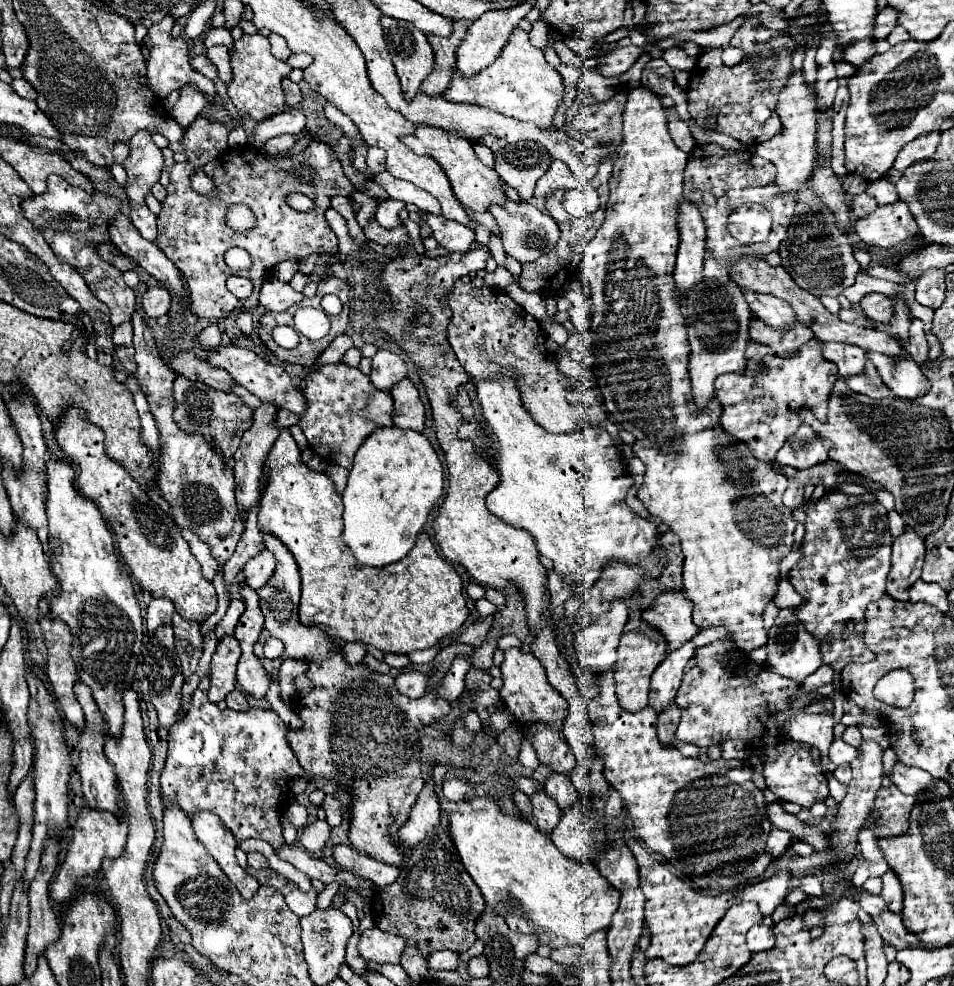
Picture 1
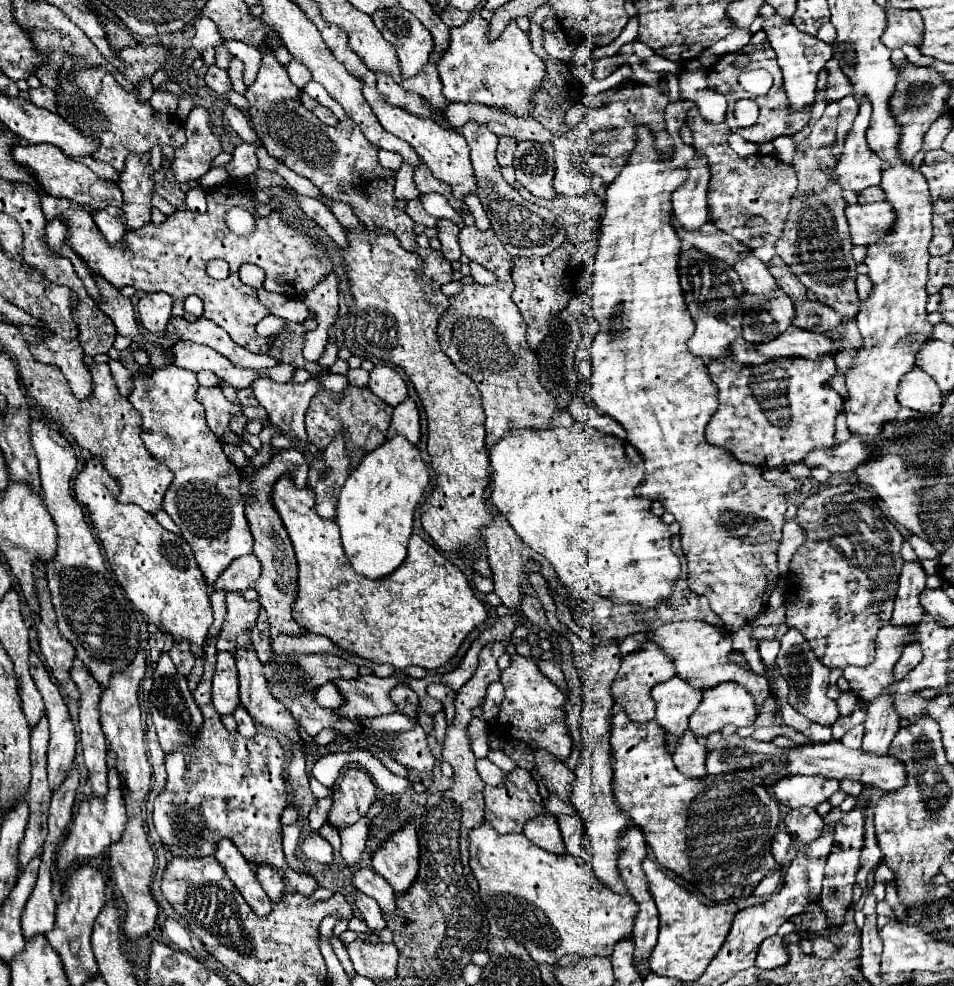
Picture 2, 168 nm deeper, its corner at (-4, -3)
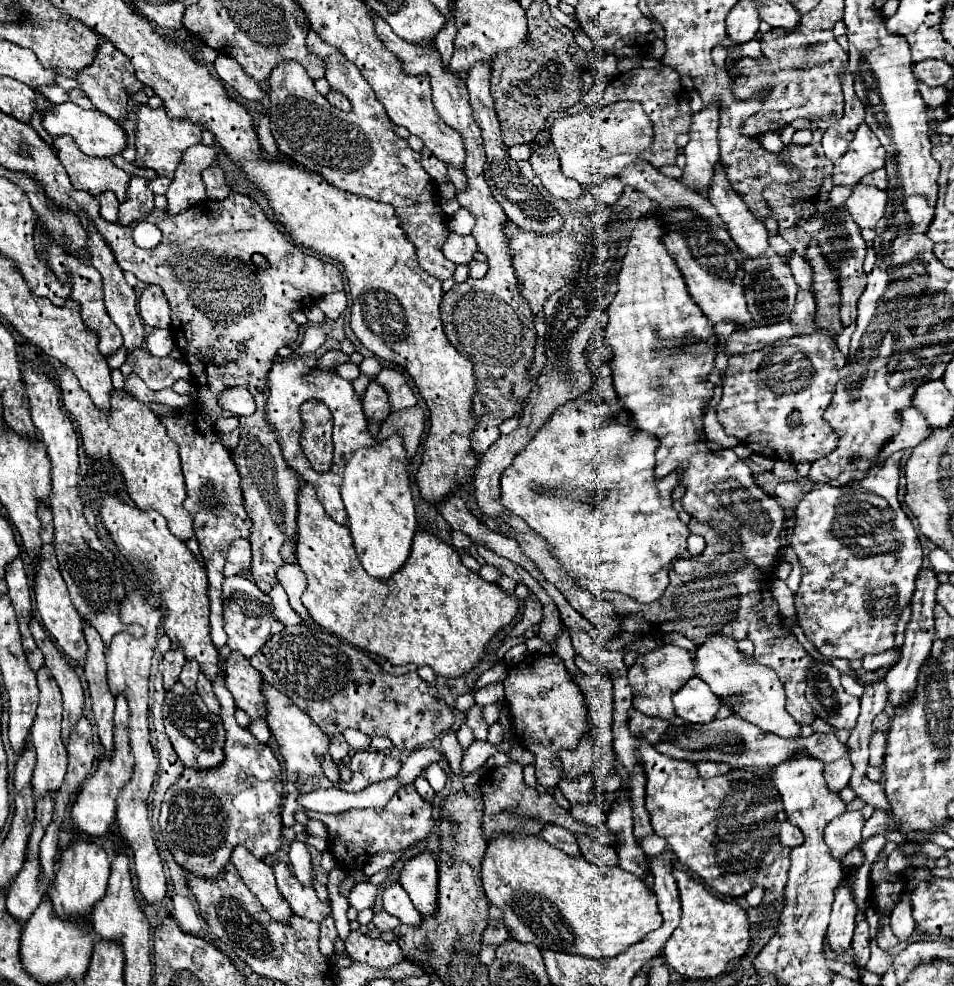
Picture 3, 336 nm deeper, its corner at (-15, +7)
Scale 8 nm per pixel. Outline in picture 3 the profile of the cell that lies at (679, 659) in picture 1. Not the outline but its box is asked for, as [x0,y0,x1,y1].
[673,678,721,724]

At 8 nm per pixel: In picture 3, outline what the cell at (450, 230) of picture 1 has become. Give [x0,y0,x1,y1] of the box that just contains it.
[441,232,477,264]

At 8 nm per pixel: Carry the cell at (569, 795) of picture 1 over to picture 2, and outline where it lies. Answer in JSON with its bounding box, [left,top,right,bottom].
[558,814,584,860]

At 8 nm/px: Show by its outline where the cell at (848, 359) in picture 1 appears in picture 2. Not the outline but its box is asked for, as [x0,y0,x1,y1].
[760,326,836,360]

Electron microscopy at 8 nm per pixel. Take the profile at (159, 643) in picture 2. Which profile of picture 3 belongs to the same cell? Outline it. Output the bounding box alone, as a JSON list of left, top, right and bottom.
[163,650,185,690]

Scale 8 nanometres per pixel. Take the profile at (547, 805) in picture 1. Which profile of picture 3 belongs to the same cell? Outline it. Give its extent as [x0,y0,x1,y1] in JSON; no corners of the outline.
[541,824,581,856]

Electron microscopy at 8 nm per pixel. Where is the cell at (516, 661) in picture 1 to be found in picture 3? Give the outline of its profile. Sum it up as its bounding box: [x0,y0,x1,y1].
[503,654,591,788]

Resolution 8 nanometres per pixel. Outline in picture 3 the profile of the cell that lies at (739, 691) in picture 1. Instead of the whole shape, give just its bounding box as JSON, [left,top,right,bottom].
[823,758,853,792]

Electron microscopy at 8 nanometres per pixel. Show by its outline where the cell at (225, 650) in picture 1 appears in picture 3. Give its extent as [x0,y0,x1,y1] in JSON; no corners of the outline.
[225,652,267,720]

